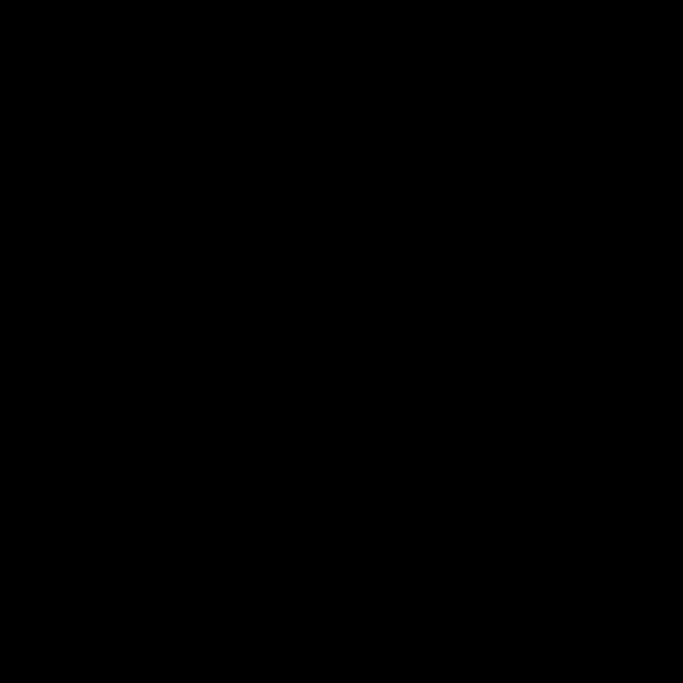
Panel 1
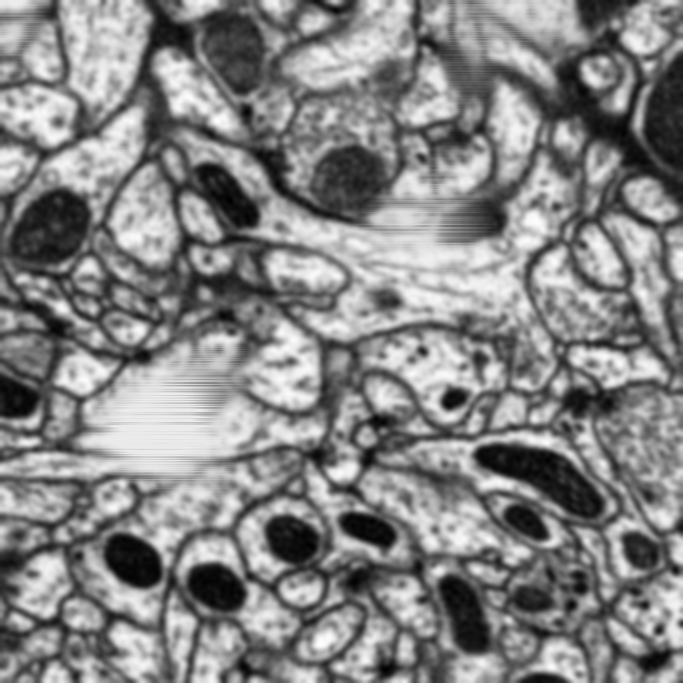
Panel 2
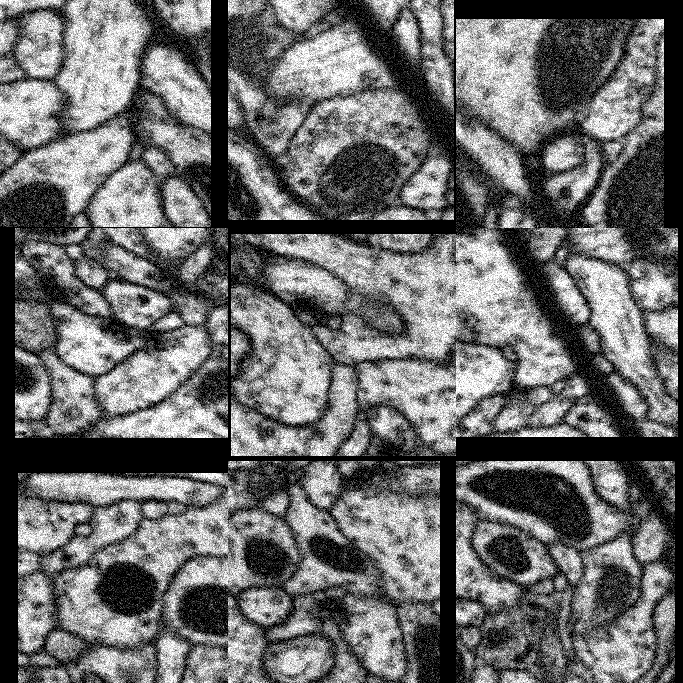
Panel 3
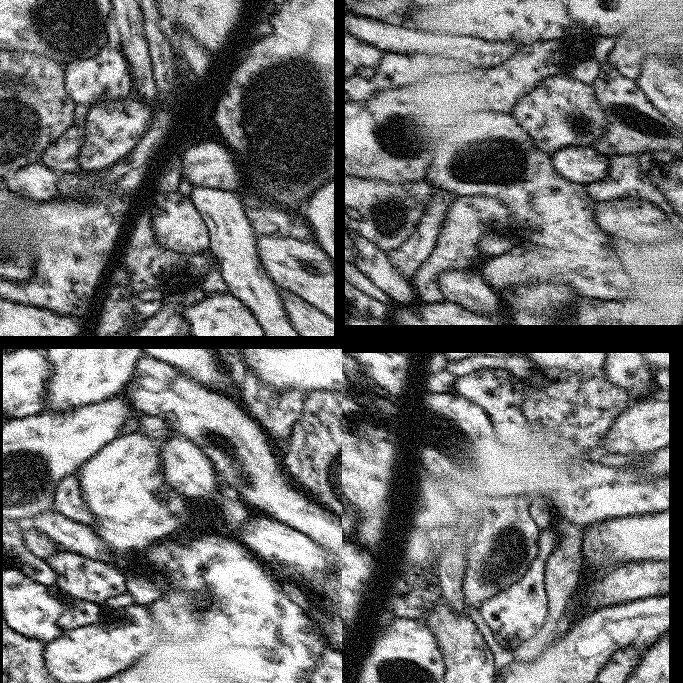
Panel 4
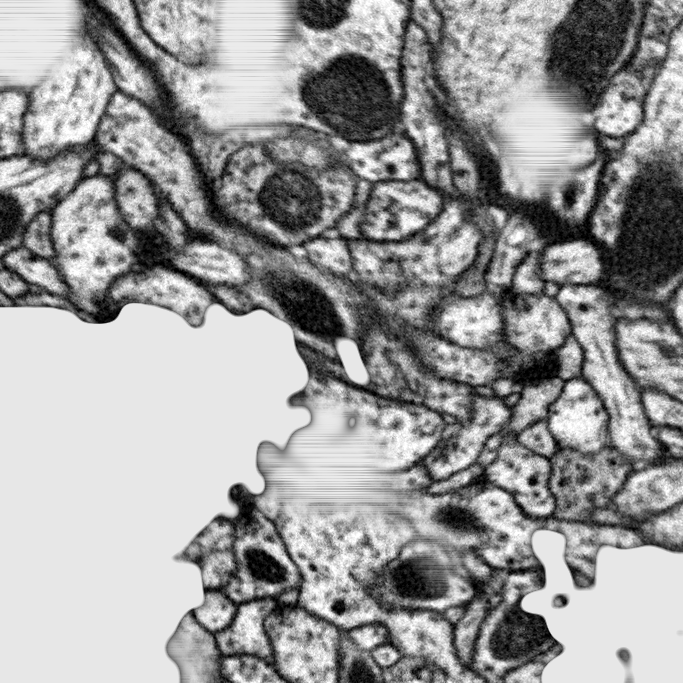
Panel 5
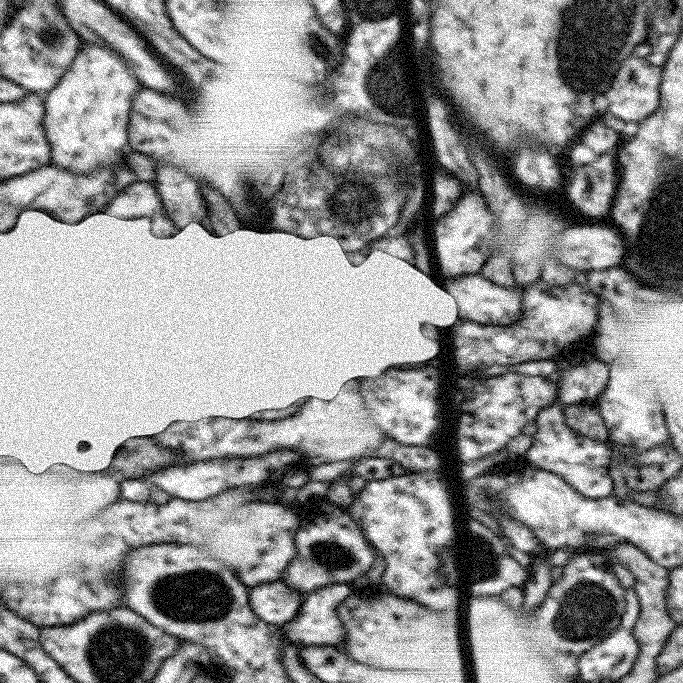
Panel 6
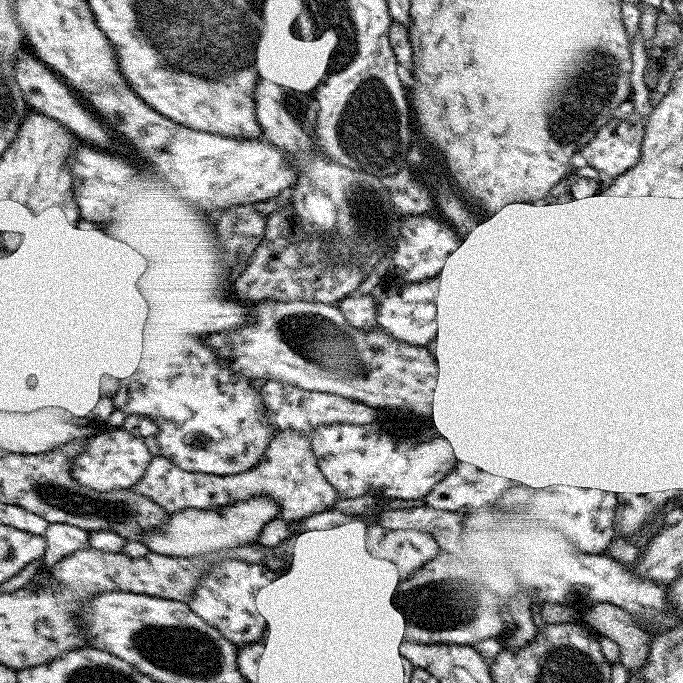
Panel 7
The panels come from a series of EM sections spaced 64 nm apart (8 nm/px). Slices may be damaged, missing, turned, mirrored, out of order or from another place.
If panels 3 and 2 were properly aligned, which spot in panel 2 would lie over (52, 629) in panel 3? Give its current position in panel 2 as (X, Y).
(64, 596)

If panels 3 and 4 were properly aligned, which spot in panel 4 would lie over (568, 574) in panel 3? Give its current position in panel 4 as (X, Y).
(469, 523)

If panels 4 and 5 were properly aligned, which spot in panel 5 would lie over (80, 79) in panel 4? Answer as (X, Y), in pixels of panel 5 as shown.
(361, 155)

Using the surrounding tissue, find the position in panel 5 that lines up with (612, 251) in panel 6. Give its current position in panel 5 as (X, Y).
(584, 269)

